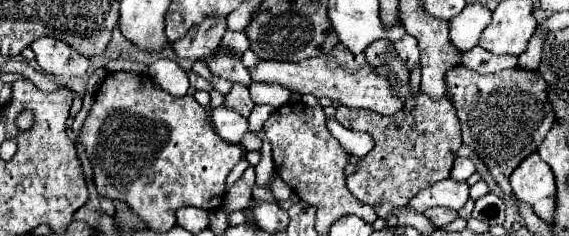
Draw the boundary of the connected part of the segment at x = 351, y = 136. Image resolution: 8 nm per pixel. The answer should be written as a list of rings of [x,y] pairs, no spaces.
[[[329,118],[329,120],[327,120],[327,128],[333,132],[333,136],[335,136],[353,156],[365,156],[365,154],[369,154],[371,148],[375,146],[375,140],[373,140],[371,134],[347,130],[347,128],[341,126],[335,118]]]

